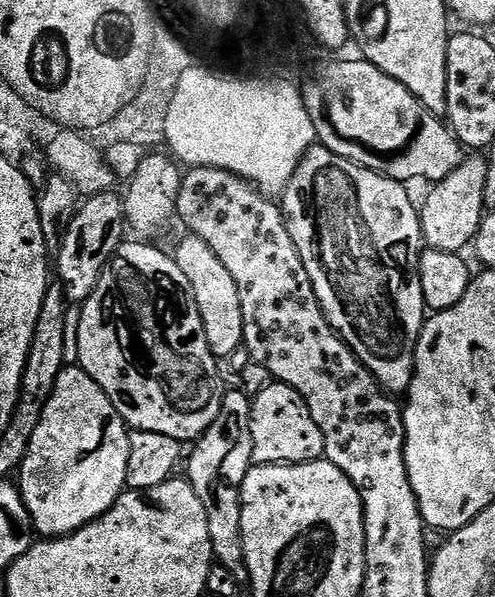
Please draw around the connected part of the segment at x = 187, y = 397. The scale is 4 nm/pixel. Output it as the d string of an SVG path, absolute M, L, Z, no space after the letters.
M141 239L126 240L122 243L114 256L110 259L106 268L95 286L93 293L80 306L79 312L79 343L75 346L75 353L79 360L80 368L84 369L99 387L111 399L111 403L119 411L119 415L124 419L130 430L142 429L143 431L155 431L159 435L167 435L171 439L182 443L196 442L211 427L215 415L219 415L219 407L223 396L221 389L221 373L217 370L218 358L213 356L211 347L207 343L207 331L203 331L203 319L199 319L199 307L195 307L195 295L191 291L191 283L187 283L187 275L179 271L179 263L169 254L161 249L156 249L156 244L146 243Z

